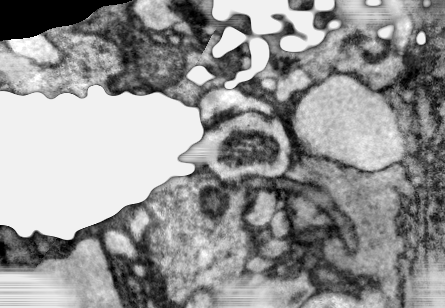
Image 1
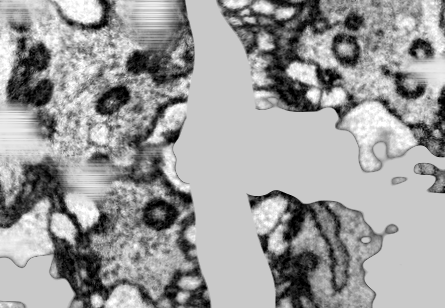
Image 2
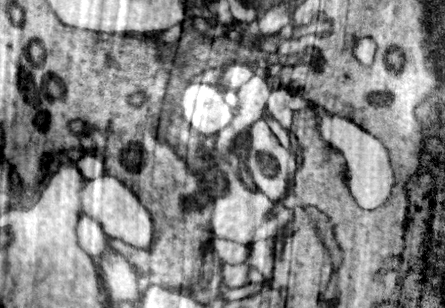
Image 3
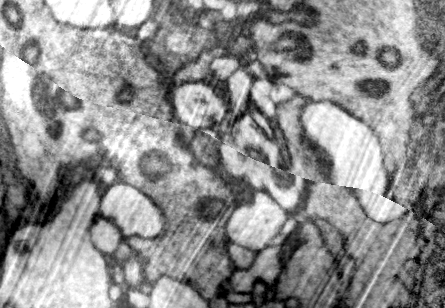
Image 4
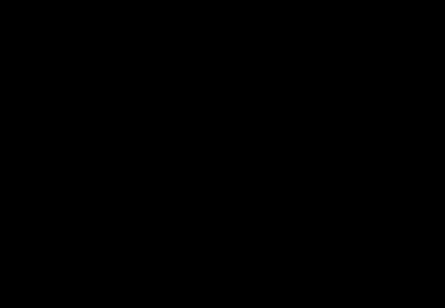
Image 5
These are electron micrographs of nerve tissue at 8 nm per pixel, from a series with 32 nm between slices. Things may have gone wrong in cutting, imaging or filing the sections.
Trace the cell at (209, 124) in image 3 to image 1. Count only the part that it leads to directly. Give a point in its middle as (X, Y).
(229, 100)

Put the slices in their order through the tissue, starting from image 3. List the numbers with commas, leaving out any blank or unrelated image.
3, 4, 2, 1

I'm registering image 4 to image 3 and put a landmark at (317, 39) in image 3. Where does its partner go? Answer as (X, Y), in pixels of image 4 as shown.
(300, 26)

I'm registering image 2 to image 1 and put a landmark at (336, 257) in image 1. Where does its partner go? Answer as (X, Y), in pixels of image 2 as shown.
(319, 286)

